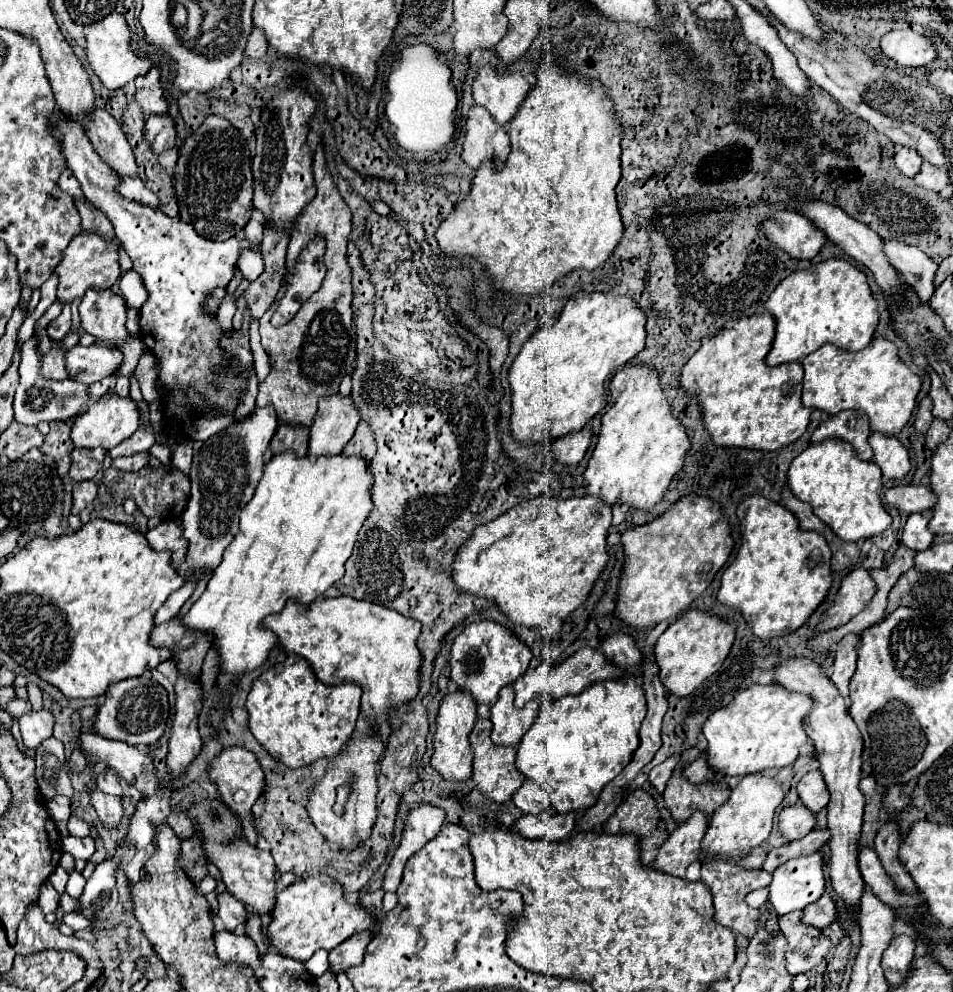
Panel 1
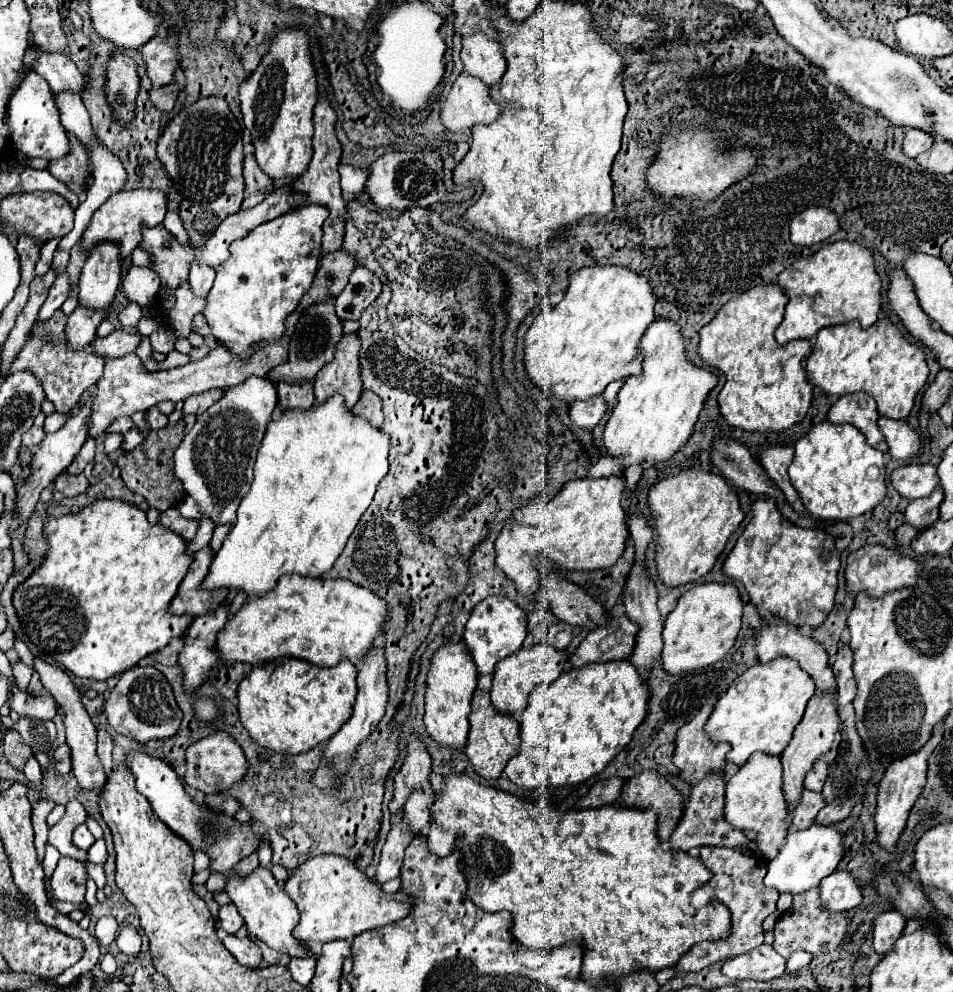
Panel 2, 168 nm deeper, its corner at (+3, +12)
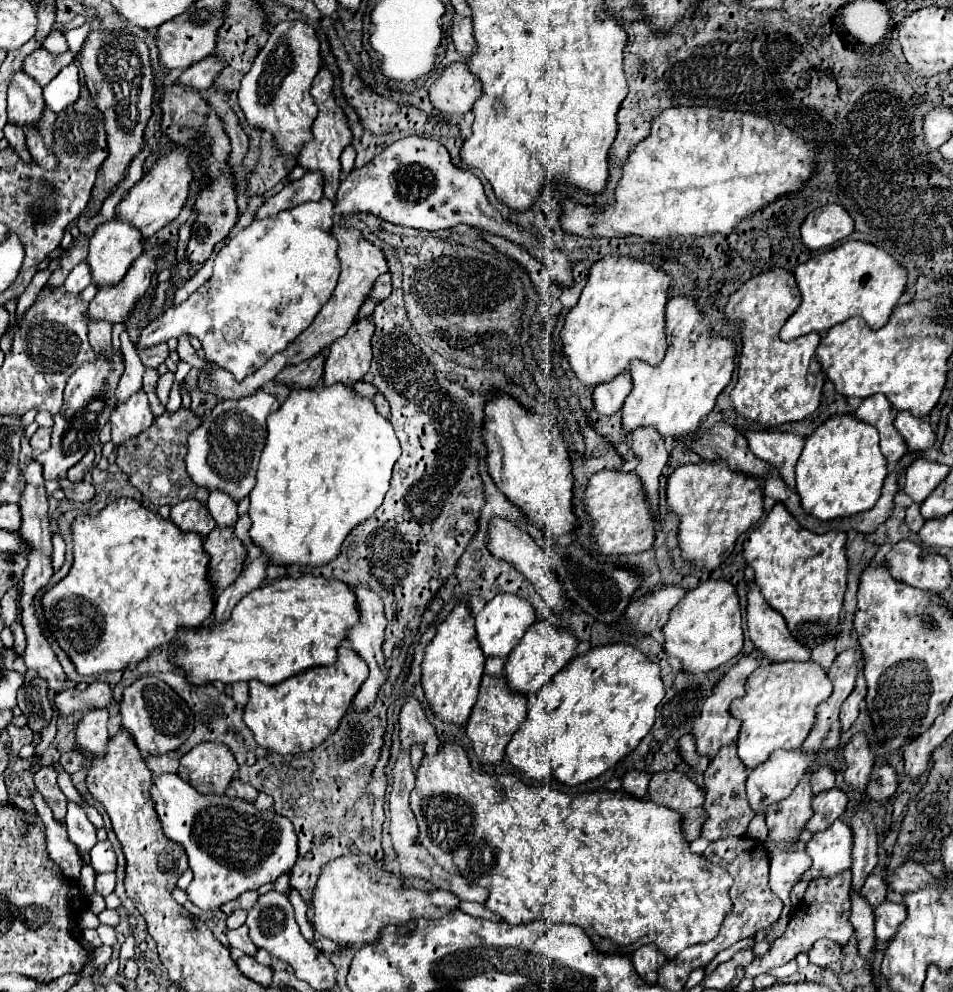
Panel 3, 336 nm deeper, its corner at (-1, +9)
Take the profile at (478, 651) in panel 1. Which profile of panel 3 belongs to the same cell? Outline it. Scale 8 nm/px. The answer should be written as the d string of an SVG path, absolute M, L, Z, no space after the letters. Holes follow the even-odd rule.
M498 594L494 596L482 612L476 614L476 632L478 632L478 642L486 658L492 656L508 656L512 648L520 642L524 632L530 628L530 624L536 620L534 606L528 600L522 600L520 596L510 596L510 594Z

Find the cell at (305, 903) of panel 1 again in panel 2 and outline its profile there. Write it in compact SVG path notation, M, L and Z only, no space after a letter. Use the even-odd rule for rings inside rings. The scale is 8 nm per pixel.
M318 855L294 869L284 883L286 895L298 905L300 923L294 937L302 943L328 943L336 939L354 939L362 931L378 929L410 913L410 901L402 891L384 893L378 883L368 879L346 857Z

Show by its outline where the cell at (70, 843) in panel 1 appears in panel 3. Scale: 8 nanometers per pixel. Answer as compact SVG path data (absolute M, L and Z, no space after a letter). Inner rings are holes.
M68 800L68 816L66 816L66 826L68 826L68 838L76 844L78 850L90 850L98 840L96 840L96 828L92 822L86 818L84 808L76 802Z

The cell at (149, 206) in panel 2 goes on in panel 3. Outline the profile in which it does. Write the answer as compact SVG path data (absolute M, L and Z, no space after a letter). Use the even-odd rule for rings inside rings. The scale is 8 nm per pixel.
M174 148L170 154L160 156L158 162L154 164L152 172L146 172L144 178L130 190L130 194L118 204L116 216L120 220L126 220L130 224L134 224L144 240L148 240L150 236L154 236L160 228L164 228L168 222L172 222L180 210L184 208L188 194L190 194L190 182L192 182L192 172L188 166L188 158L190 158L190 150L188 148Z

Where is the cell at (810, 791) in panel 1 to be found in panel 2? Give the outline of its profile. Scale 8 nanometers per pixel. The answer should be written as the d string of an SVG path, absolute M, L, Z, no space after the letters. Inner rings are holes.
M824 755L814 763L814 769L810 769L810 773L804 777L804 789L822 791L826 779L828 779L828 757Z

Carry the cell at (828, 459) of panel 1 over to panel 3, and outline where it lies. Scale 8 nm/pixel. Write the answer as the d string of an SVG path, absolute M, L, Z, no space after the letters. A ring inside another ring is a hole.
M838 414L820 424L808 436L796 464L796 492L802 508L818 520L834 520L870 510L880 498L888 474L878 442L878 430L854 414Z

